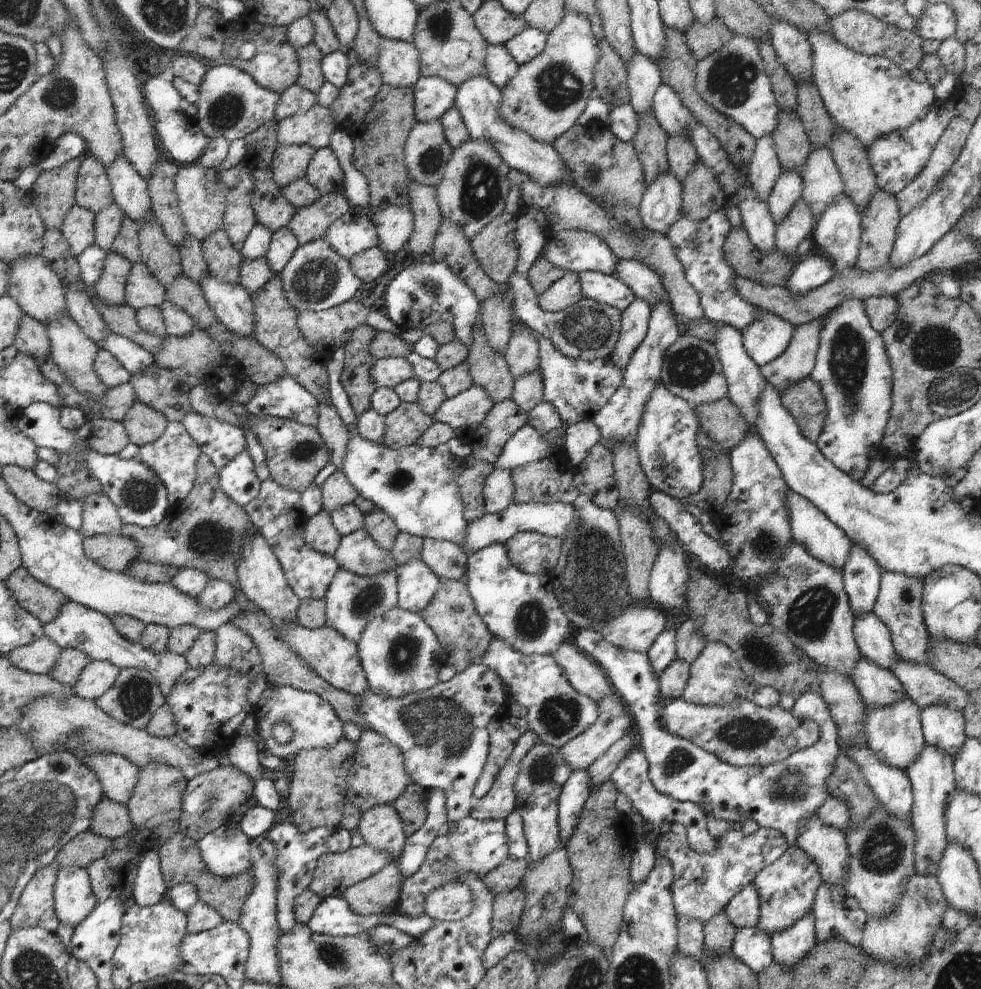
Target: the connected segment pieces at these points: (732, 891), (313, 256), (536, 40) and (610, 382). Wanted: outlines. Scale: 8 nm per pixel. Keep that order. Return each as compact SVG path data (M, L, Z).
M672 823L656 843L655 854L668 859L673 868L671 891L678 922L698 921L704 926L744 887L753 882L765 866L776 862L788 848L784 834L779 830L760 827L753 834L726 831L724 838L717 840L717 847L711 853L696 852L688 841L685 826Z
M324 239L299 246L278 278L288 302L299 311L321 311L338 306L354 298L363 283L352 272L349 260L342 258Z
M528 27L503 44L518 66L528 64L546 48L547 34Z
M539 335L537 341L539 342L539 371L543 378L543 402L551 404L559 412L564 426L590 421L620 388L623 370L603 359L588 362L568 358L544 335Z

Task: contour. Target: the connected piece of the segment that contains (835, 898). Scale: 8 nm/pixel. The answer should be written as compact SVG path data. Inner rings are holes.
M823 882L817 888L811 912L815 918L815 937L818 945L832 939L838 939L859 949L861 948L862 931L868 918L856 900L848 896L843 886Z

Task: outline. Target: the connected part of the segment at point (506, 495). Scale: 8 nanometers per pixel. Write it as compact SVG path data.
M495 468L484 481L483 499L486 513L499 513L513 503L514 483L511 471Z

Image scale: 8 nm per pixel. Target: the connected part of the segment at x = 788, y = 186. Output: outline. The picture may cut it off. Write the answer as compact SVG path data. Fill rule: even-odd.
M782 171L766 202L776 225L788 216L802 195L803 178L801 174L794 171Z

